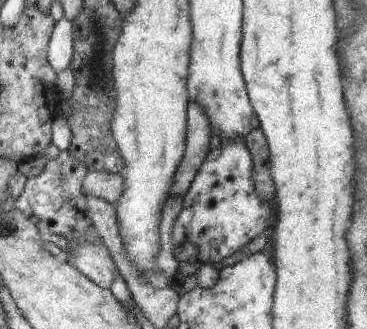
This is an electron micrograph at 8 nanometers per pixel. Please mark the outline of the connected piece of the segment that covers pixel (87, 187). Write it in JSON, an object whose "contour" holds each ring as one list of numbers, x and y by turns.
{"contour":[[88,171,83,178,83,194,101,198,116,206,125,189,123,176,123,172]]}

